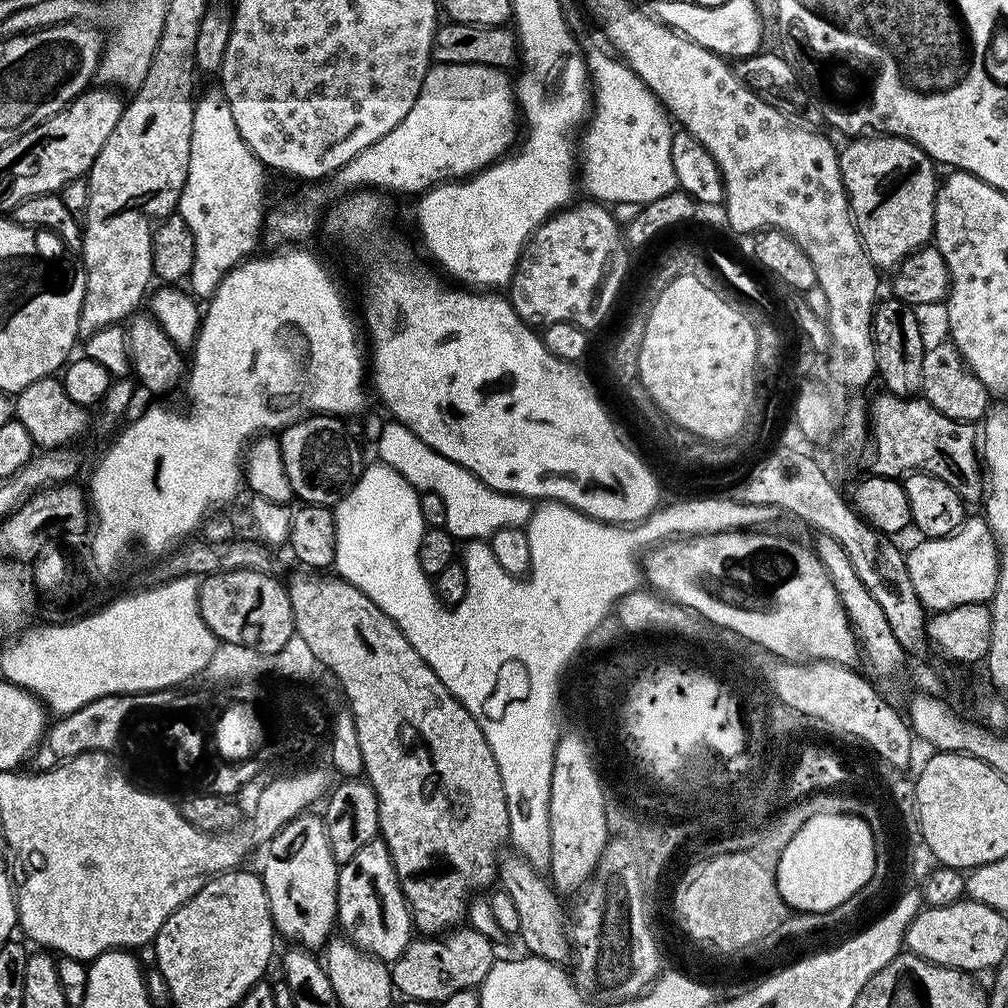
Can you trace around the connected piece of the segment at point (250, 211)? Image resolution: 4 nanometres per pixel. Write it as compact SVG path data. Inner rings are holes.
M213 86L204 97L197 99L192 105L194 122L190 130L190 162L186 170L186 182L180 195L178 213L185 220L186 226L194 236L194 258L190 283L193 297L212 297L218 286L238 264L243 264L257 251L256 243L262 240L264 227L264 175L266 169L257 160L256 155L246 146L242 134L238 134L238 125L234 123L234 113L230 110L230 102L224 97L224 90Z

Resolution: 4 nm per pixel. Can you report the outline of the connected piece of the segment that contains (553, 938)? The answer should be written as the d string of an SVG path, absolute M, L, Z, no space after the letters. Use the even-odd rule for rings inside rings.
M519 854L505 855L498 864L498 884L510 896L518 910L518 940L533 956L563 965L570 956L570 941L565 917L560 916L560 900L556 889L537 869L531 868ZM543 876L544 880L542 877ZM560 899L560 900L559 900Z

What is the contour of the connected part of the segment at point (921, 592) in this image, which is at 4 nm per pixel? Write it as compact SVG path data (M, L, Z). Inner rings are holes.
M976 514L976 516L969 515L961 524L960 529L956 532L950 533L949 536L934 536L931 538L924 538L919 541L921 544L916 544L912 549L907 549L906 559L908 562L908 573L910 574L910 582L914 582L914 594L918 594L918 598L924 603L925 609L929 613L935 614L937 612L945 612L954 606L966 606L967 604L988 604L991 601L994 590L998 586L998 570L1000 569L1000 551L996 549L996 539L992 537L992 531L988 525L987 520L983 515Z

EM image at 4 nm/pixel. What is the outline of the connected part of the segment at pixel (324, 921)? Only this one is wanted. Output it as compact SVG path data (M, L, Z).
M301 814L292 819L268 841L262 879L266 898L270 902L272 925L276 927L277 933L283 939L285 936L292 940L288 942L293 945L320 950L327 945L337 927L336 903L340 870L330 850L330 838L326 838L323 815L310 815Z

